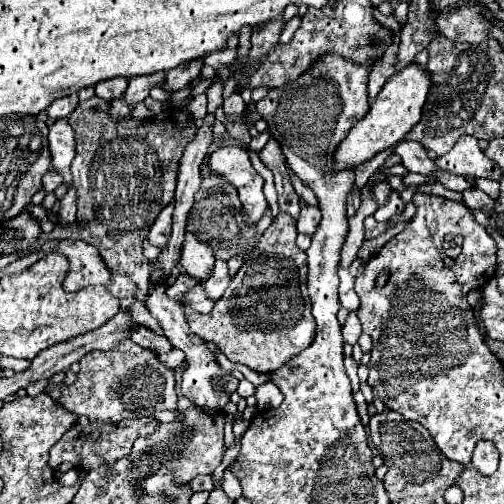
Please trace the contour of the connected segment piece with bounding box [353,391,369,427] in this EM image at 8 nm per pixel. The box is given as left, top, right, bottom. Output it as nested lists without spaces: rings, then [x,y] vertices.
[[[357,391],[357,393],[353,395],[353,399],[355,399],[357,413],[359,413],[361,421],[363,421],[363,425],[367,427],[367,425],[369,425],[369,413],[367,413],[367,403],[365,403],[365,397],[363,397],[363,393],[361,393],[361,391]]]

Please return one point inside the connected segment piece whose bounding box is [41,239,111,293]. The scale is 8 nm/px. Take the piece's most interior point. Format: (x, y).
(86, 268)

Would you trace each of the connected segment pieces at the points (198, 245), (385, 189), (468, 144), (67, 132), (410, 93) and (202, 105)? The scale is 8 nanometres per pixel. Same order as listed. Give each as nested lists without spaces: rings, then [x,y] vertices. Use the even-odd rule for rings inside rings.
[[[187,233],[183,249],[181,249],[181,269],[195,277],[197,281],[205,281],[215,265],[215,257],[207,243],[201,243],[193,233]]]
[[[381,181],[381,183],[377,183],[377,185],[373,187],[373,197],[375,197],[375,201],[377,201],[379,205],[383,205],[383,203],[387,201],[387,197],[389,197],[391,191],[393,191],[391,185],[389,185],[387,181]]]
[[[459,137],[451,153],[437,157],[435,165],[455,175],[485,177],[493,181],[501,181],[503,177],[501,169],[483,155],[475,137]]]
[[[57,119],[49,127],[49,149],[51,149],[53,169],[61,173],[68,188],[72,187],[70,166],[75,155],[75,139],[73,139],[73,129],[67,119]]]
[[[417,63],[407,65],[403,71],[395,73],[379,91],[375,103],[371,103],[371,109],[367,111],[367,115],[363,117],[363,121],[357,121],[353,125],[353,129],[349,131],[349,135],[343,139],[343,143],[339,143],[335,155],[333,155],[333,171],[343,171],[343,169],[355,169],[357,165],[373,159],[379,151],[399,143],[405,139],[405,135],[419,123],[421,117],[421,109],[425,105],[427,99],[427,91],[429,91],[429,77],[427,71],[423,67],[419,67]]]
[[[205,93],[196,95],[187,106],[194,120],[203,119],[207,113],[207,96]]]

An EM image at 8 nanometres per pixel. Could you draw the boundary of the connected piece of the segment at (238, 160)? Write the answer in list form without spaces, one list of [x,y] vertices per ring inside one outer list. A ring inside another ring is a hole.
[[[221,147],[211,153],[209,167],[237,187],[245,223],[257,225],[267,211],[267,201],[263,195],[263,177],[253,169],[247,151],[241,147]]]

